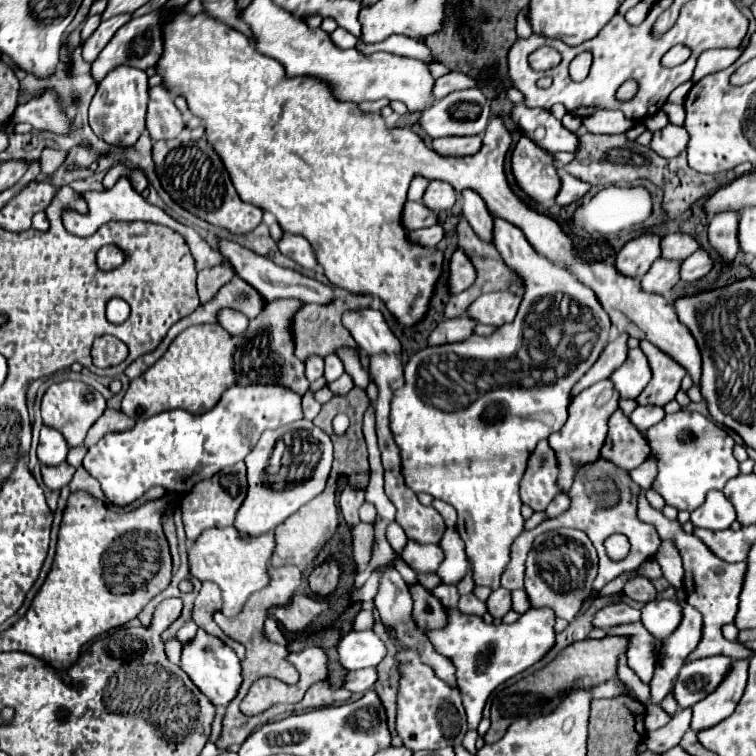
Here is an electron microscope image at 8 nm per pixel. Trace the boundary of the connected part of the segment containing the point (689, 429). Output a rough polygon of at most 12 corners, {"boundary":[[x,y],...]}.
{"boundary":[[682,408],[646,436],[654,490],[692,512],[740,474],[730,434]]}

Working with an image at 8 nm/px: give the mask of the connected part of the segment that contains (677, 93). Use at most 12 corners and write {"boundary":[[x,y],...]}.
{"boundary":[[687,81],[672,91],[668,102],[683,104],[692,83]]}

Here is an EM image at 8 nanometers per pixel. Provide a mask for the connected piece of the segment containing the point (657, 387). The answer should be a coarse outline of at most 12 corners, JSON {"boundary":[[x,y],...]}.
{"boundary":[[646,340],[640,348],[652,368],[652,384],[638,404],[666,406],[686,370]]}

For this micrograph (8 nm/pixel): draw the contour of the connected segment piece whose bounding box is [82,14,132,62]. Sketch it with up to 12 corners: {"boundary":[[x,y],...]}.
{"boundary":[[132,14],[104,20],[84,42],[82,56],[94,62],[112,36],[132,20]]}

